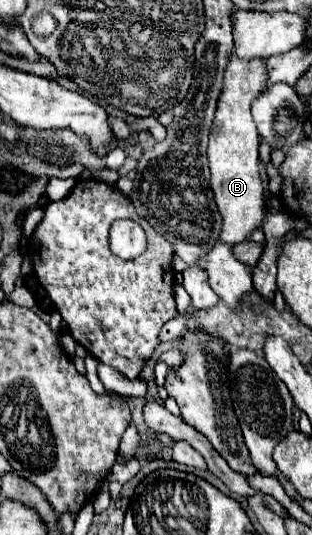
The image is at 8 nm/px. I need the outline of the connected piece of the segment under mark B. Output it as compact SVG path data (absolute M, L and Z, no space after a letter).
M236 53L230 55L230 63L224 71L222 95L218 97L216 115L210 127L210 185L214 191L216 205L222 213L224 225L220 233L220 241L228 245L236 245L240 241L250 239L252 231L264 221L264 195L258 167L258 131L254 127L254 119L250 115L252 101L258 99L262 91L266 91L266 61L264 59L238 59Z

